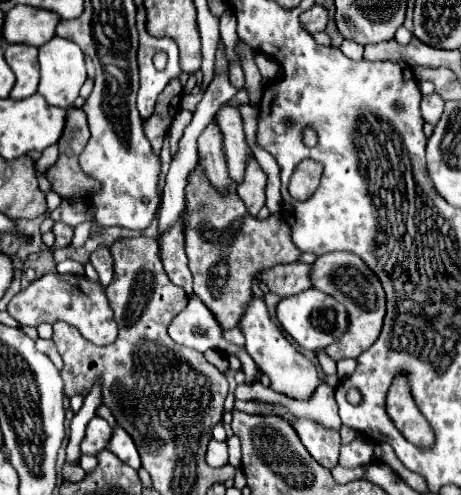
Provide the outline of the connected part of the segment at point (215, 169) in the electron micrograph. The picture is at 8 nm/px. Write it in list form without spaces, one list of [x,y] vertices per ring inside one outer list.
[[[208,126],[198,138],[198,152],[202,158],[202,166],[206,176],[212,180],[216,188],[226,188],[232,178],[226,168],[226,160],[220,148],[220,130],[216,126]]]

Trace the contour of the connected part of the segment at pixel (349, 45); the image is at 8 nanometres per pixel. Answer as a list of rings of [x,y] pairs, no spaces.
[[[344,40],[340,50],[342,50],[350,60],[360,60],[360,58],[362,58],[362,52],[364,52],[364,46],[360,46],[360,44],[356,44],[356,42],[350,42],[350,40]]]

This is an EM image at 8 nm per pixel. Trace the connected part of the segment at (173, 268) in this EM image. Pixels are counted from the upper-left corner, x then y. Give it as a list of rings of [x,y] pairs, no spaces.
[[[180,218],[180,222],[176,226],[172,226],[166,234],[160,236],[160,240],[162,240],[160,254],[162,254],[162,262],[164,262],[168,278],[190,295],[193,293],[193,276],[188,267],[184,244],[182,244],[184,242],[182,228],[184,226],[182,226],[182,218]]]

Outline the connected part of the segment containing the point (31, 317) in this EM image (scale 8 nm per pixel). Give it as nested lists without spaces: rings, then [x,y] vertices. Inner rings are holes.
[[[46,274],[40,280],[32,282],[28,288],[20,290],[12,300],[10,300],[10,316],[20,324],[20,326],[38,326],[42,322],[66,322],[78,332],[90,340],[96,346],[108,346],[116,340],[118,330],[116,322],[112,318],[112,308],[108,304],[108,298],[104,294],[104,288],[100,284],[92,284],[86,276],[74,276],[74,274]]]

